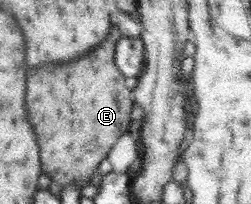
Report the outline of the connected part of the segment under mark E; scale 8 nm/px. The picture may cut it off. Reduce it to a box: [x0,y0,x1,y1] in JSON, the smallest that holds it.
[25,25,136,188]

